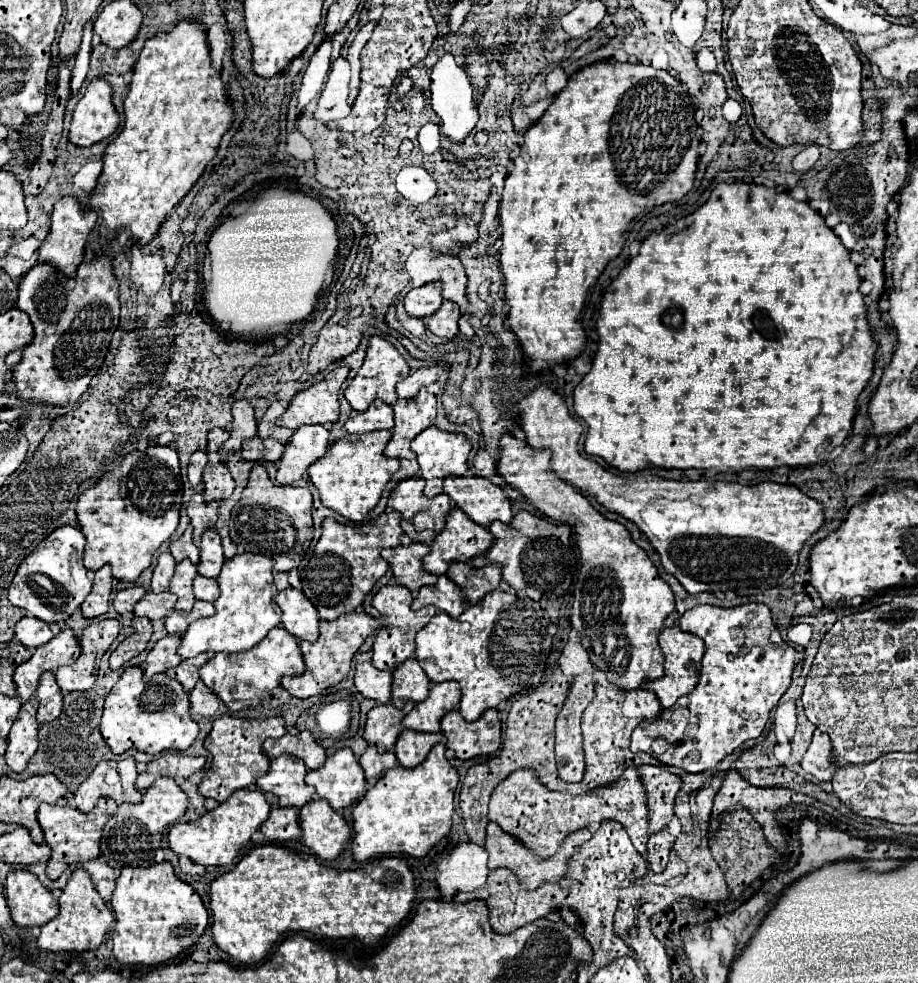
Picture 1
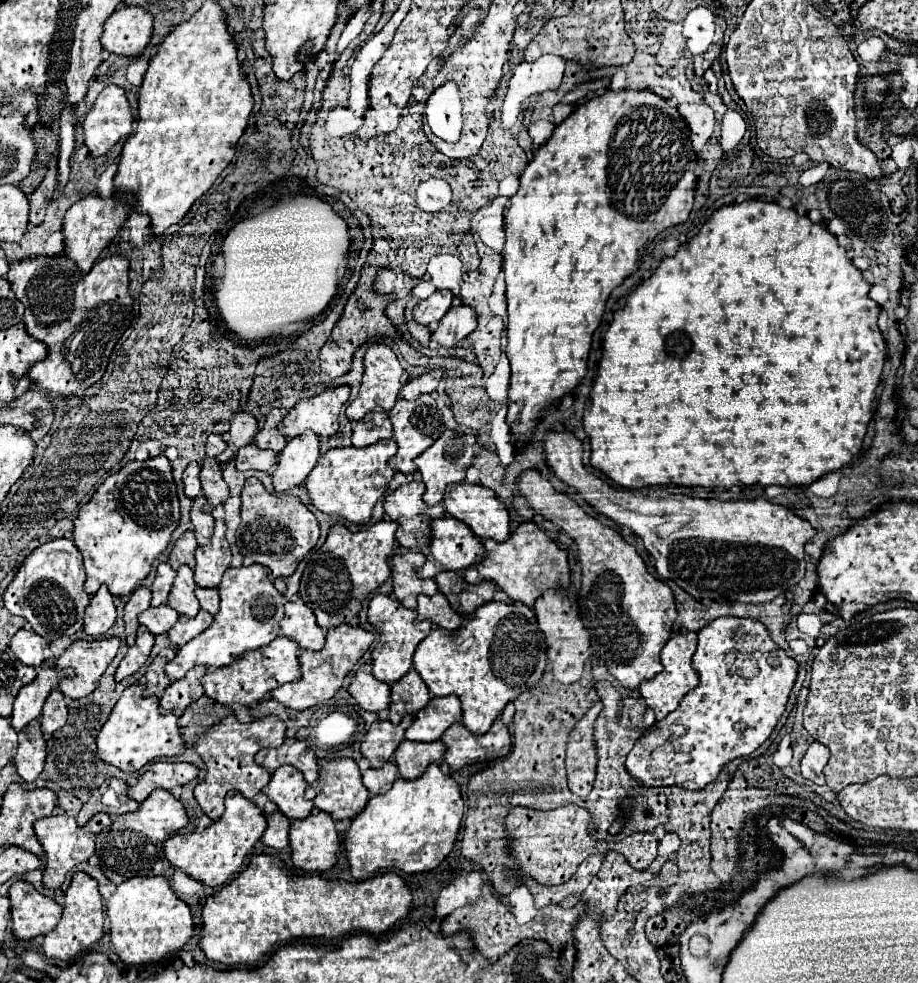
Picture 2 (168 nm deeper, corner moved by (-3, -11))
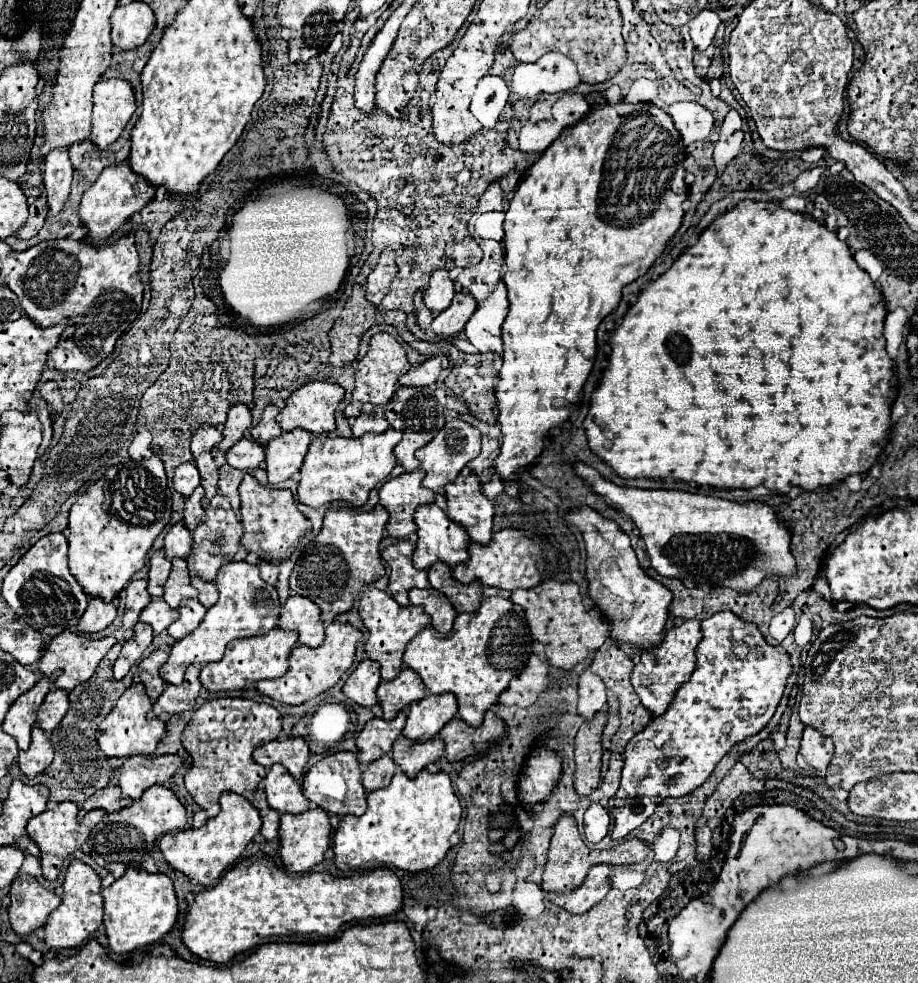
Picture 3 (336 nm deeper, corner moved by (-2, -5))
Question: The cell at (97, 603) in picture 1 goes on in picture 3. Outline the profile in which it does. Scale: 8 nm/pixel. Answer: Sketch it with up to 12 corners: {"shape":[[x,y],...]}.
{"shape":[[89,599],[77,629],[99,633],[113,623],[113,603]]}

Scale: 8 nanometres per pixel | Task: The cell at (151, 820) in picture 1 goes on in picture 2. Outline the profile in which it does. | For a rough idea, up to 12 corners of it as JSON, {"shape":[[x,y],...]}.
{"shape":[[170,791],[98,833],[96,857],[116,885],[152,875],[186,823]]}

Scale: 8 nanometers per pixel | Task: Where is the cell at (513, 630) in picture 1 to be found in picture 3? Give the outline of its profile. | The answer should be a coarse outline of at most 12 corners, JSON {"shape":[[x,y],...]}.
{"shape":[[487,597],[407,643],[431,693],[477,727],[527,665],[523,609]]}

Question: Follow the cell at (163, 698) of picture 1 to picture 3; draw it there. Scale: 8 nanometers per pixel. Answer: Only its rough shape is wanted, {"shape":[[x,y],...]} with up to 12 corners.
{"shape":[[141,683],[97,727],[107,757],[153,755],[165,723],[147,719]]}

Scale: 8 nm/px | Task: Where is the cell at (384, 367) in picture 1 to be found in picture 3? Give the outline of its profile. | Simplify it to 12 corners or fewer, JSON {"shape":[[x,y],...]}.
{"shape":[[389,333],[371,337],[357,363],[347,417],[363,403],[385,405],[409,371],[403,345]]}

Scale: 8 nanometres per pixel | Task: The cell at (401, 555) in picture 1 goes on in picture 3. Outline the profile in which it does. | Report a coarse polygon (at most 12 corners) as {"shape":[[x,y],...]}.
{"shape":[[399,541],[383,549],[391,567],[389,593],[407,607],[411,587],[427,589],[427,573],[413,567],[415,543]]}

